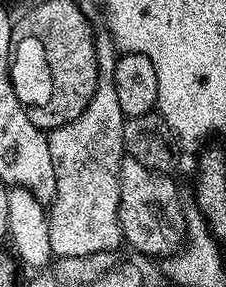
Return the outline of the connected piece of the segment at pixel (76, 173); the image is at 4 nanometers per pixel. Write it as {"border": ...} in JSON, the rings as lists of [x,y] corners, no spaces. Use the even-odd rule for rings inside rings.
{"border":[[[109,34],[95,38],[98,84],[88,109],[76,121],[55,127],[48,135],[48,149],[56,169],[56,193],[48,207],[48,241],[52,241],[54,255],[84,257],[101,251],[112,251],[123,246],[118,220],[120,201],[120,165],[124,158],[122,138],[127,116],[120,109],[116,97],[114,70],[120,54]]]}

